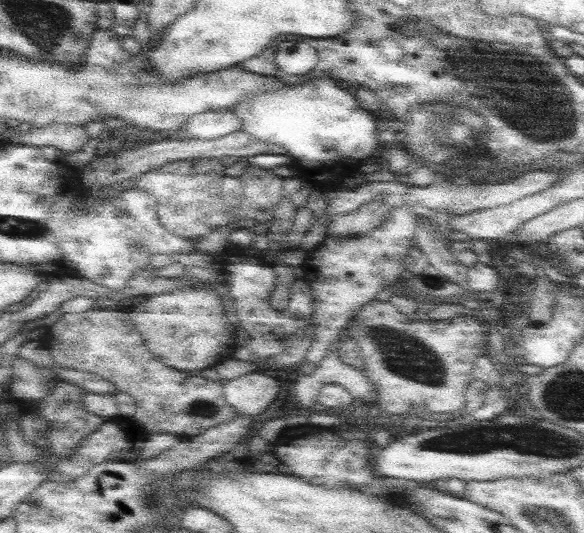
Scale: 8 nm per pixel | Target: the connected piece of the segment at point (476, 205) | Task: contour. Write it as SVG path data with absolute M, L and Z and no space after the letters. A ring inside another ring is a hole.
M532 171L526 173L522 177L516 177L511 181L499 183L495 185L456 185L456 183L448 183L446 187L442 187L442 181L434 181L428 187L422 187L422 193L426 193L426 199L422 199L422 206L434 212L441 212L445 214L464 215L475 213L476 210L493 209L502 205L509 205L510 203L519 201L528 195L534 193L541 193L549 189L554 183L559 181L565 175L559 175L553 171Z

